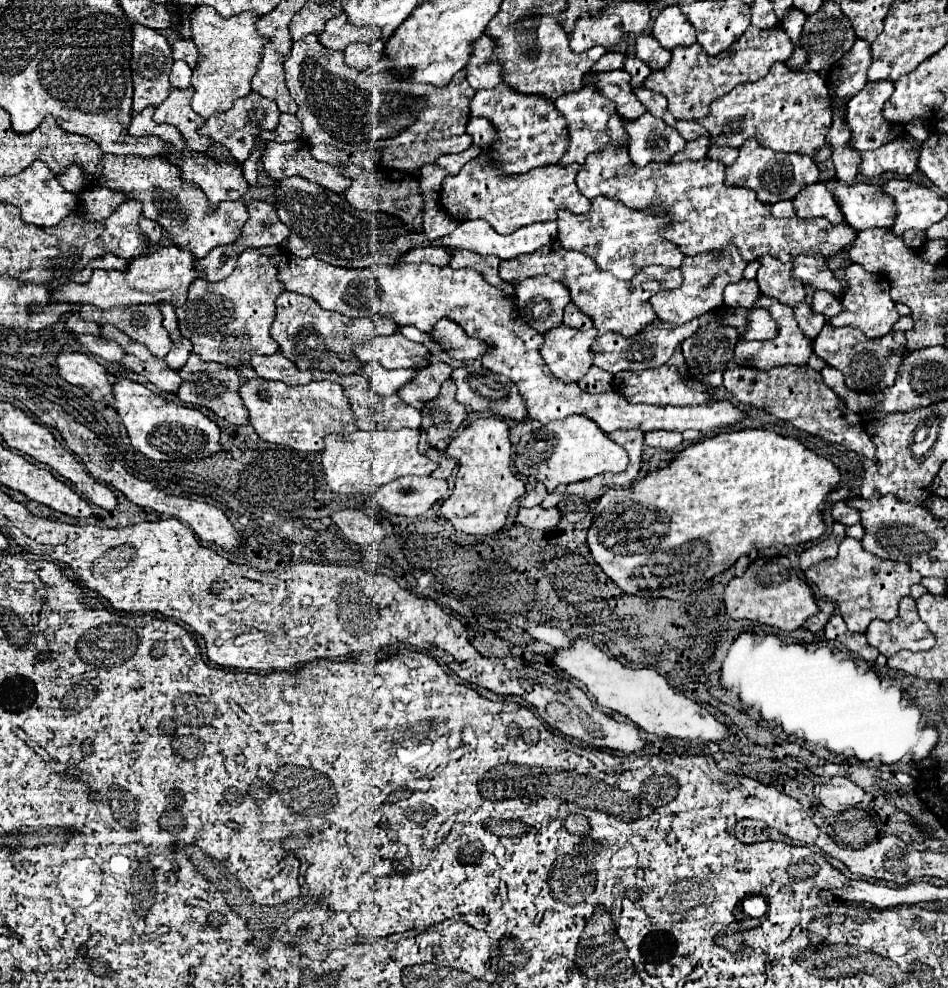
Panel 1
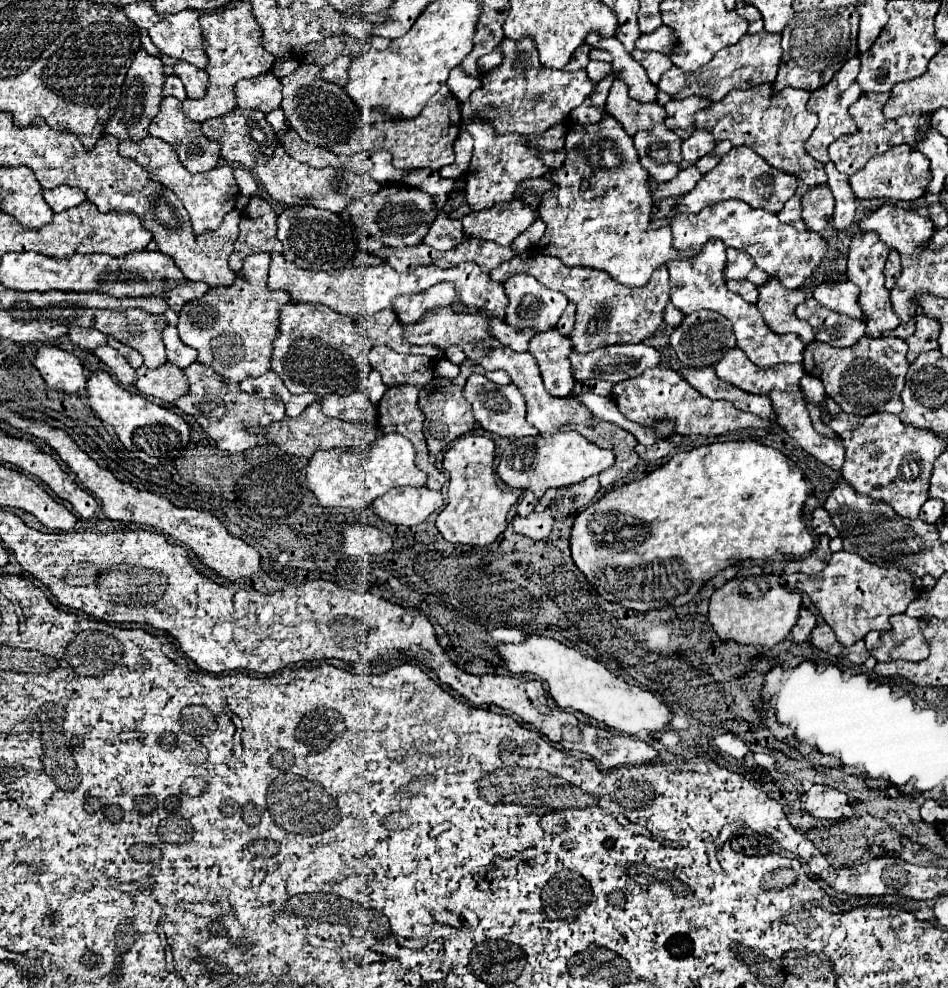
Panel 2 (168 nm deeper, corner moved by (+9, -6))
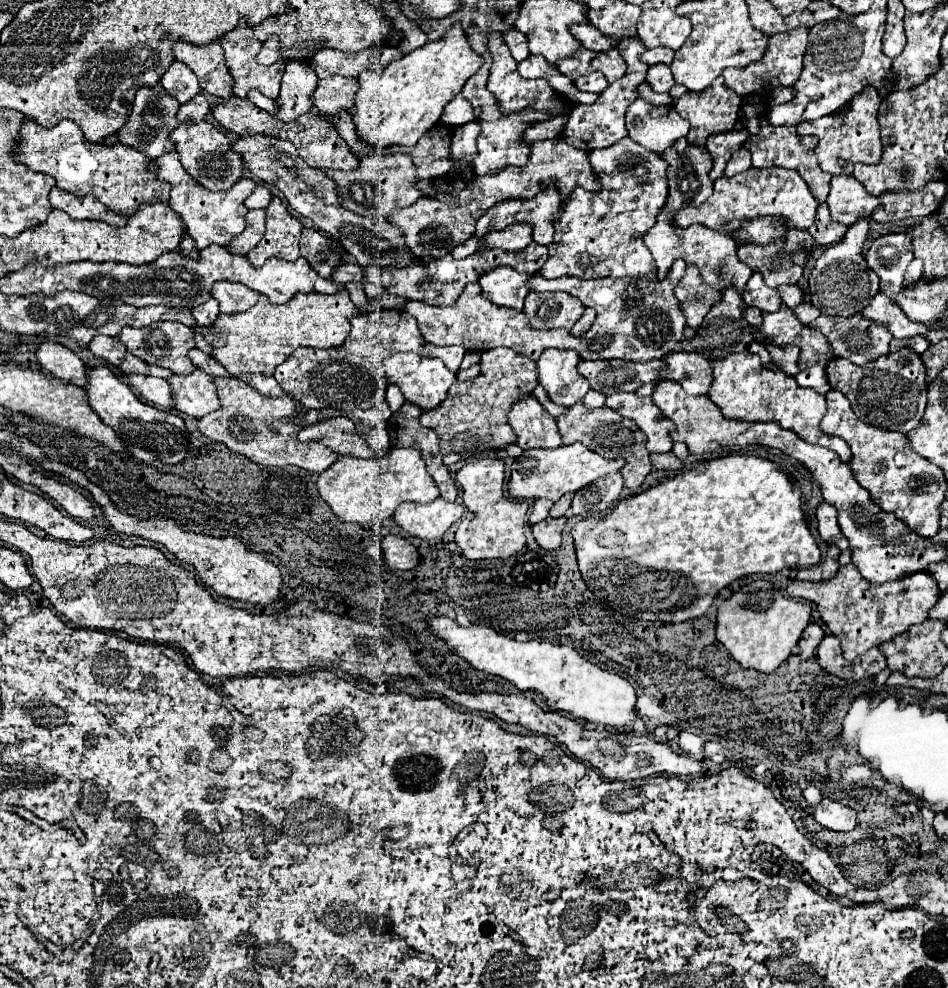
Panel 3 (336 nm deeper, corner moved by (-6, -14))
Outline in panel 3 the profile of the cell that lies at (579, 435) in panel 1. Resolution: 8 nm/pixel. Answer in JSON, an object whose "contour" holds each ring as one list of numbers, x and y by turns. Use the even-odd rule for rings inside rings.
{"contour":[[576,442,570,446,560,446,556,450,524,450,522,456,518,456,512,462,512,476,508,482,508,492,512,498,518,500,538,500,548,498,556,502,566,492,576,492,590,482,608,476,612,472,618,472,626,462,622,458,618,460,606,460,600,458,600,454,588,450,584,444]]}

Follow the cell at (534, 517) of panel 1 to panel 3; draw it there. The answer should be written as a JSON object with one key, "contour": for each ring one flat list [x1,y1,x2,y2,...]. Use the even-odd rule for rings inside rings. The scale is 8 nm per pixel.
{"contour":[[550,516,546,520,534,524,532,526,532,534,534,534,536,544,540,548,544,548,544,550,556,550,556,548,560,548,564,524,566,524,564,518,550,518]]}

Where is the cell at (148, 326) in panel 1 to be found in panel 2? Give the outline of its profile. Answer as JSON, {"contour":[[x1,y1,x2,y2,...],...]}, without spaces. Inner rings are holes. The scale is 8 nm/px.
{"contour":[[129,308,125,312,113,312,113,310,97,310,95,312,95,322,93,322,93,328,101,330,103,334,109,334,113,338,117,338,119,342,123,342,125,346,137,350,143,360,145,360,145,366,149,368,159,368,167,362,167,356,165,356,165,346,163,346,163,340,161,340,161,334,167,326,167,320,165,316,159,316,159,314,149,314,145,310,137,310,137,308]]}

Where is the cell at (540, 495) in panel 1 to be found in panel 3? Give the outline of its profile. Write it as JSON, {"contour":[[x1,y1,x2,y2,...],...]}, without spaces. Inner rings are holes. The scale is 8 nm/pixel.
{"contour":[[536,500,534,506,532,506,532,512,530,512,530,524,536,524,540,520,544,520,548,516,548,510,552,508,552,502,550,500]]}

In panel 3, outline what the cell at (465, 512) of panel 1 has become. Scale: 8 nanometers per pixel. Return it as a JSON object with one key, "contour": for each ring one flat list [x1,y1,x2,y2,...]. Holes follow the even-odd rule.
{"contour":[[486,456,476,462,464,464,458,470,456,480,462,486,462,500,466,506,466,514,462,516,458,530,456,530,456,542,462,548,462,554,472,560,482,558,510,558,518,550,524,548,524,522,528,504,526,502,510,502,504,496,504,460]]}

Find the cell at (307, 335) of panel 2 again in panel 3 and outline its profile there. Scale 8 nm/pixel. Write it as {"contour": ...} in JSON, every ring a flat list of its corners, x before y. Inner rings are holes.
{"contour":[[378,310,372,314,360,314,354,316,350,324,352,330,340,346,328,350,300,348,276,368,274,378,278,384,306,408,334,408,350,414,352,410,368,410,382,402,386,394,386,376,380,372,380,364,384,358,396,352,416,352,420,356,440,358,450,372,460,370,460,362,466,354,462,346,440,348,428,344,422,338,416,320,404,310]]}

